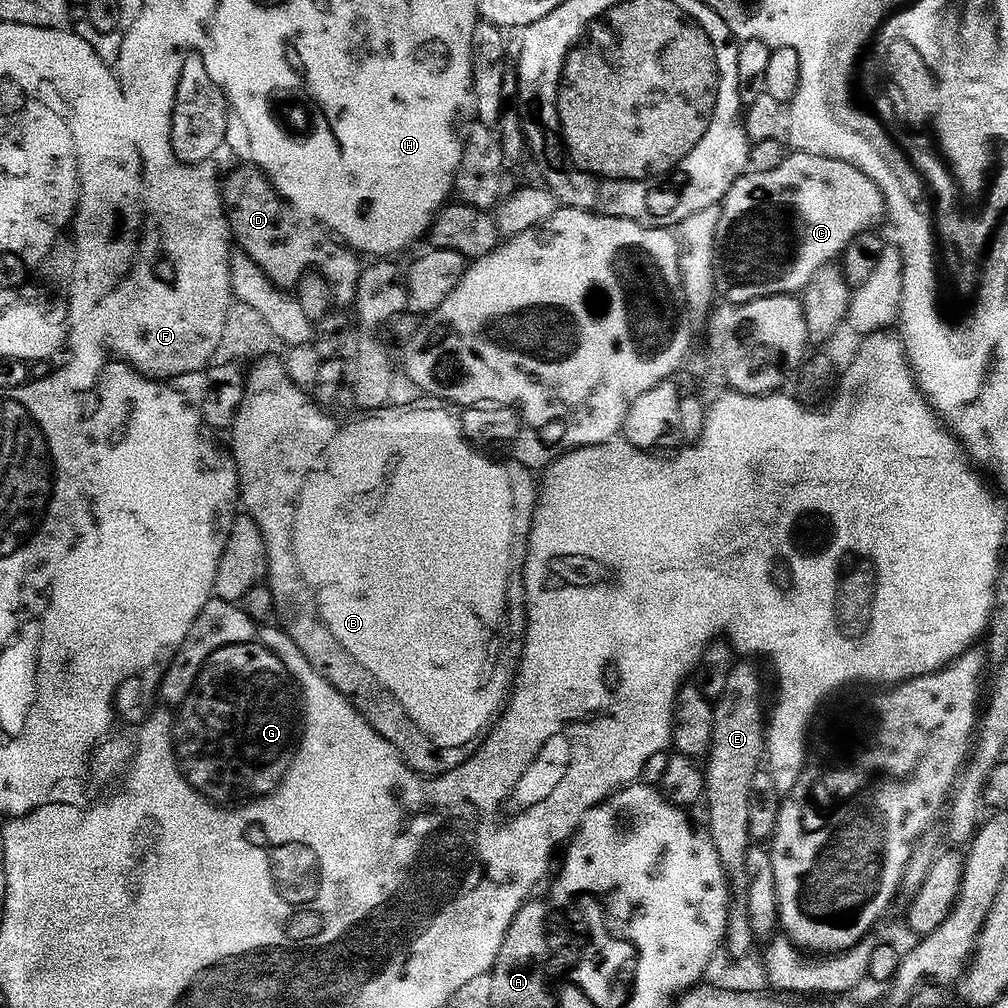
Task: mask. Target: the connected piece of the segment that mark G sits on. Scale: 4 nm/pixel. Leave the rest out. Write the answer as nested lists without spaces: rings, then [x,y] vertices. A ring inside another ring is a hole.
[[[253,642],[251,644],[230,645],[212,653],[209,660],[205,662],[200,676],[196,680],[192,691],[185,698],[182,707],[178,712],[178,719],[175,721],[175,756],[177,760],[184,756],[184,763],[179,768],[188,768],[185,780],[192,776],[192,781],[188,783],[194,791],[200,793],[205,798],[216,796],[215,803],[220,806],[232,804],[239,796],[254,796],[250,798],[268,798],[273,795],[283,782],[284,776],[291,765],[292,757],[295,755],[298,741],[302,736],[302,697],[296,693],[296,680],[294,676],[284,668],[282,662],[270,650],[263,645]]]

